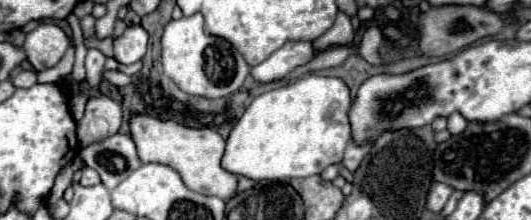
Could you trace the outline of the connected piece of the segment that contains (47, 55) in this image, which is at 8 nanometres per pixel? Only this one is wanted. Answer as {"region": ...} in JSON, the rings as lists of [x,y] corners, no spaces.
{"region":[[[38,24],[32,32],[26,34],[24,52],[34,70],[42,72],[60,62],[66,48],[70,46],[70,38],[56,24]]]}

